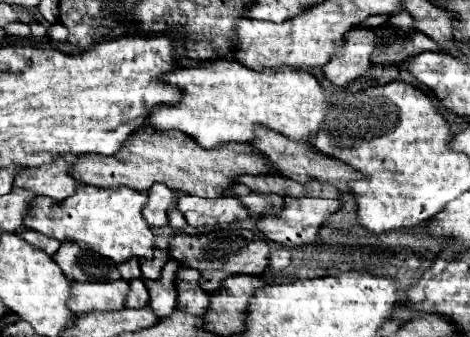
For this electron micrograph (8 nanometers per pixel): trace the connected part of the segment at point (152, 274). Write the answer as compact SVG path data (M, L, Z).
M155 250L153 258L151 260L141 260L141 272L143 272L143 278L159 278L161 276L161 270L165 266L165 262L169 260L167 252L163 250Z

